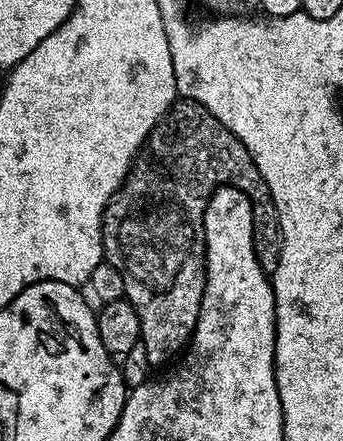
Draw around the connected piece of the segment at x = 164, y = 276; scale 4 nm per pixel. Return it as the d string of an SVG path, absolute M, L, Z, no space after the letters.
M180 99L172 104L166 116L159 121L159 125L152 130L147 141L139 149L139 154L135 157L135 162L132 164L131 169L128 170L127 177L123 179L122 186L111 197L110 202L107 203L107 209L103 212L103 251L105 260L106 263L117 266L117 270L121 270L121 274L125 278L123 294L133 306L133 310L137 310L137 318L141 318L141 342L145 346L145 354L151 366L163 364L166 360L172 359L171 361L174 361L186 349L191 335L195 333L197 318L199 317L199 303L203 297L205 282L207 281L207 251L203 241L203 215L213 190L220 188L223 184L232 184L234 188L239 188L246 194L247 199L251 201L252 216L255 219L255 257L259 260L264 272L268 274L274 272L279 261L279 251L283 245L283 238L279 234L279 215L275 212L275 203L271 201L267 183L261 178L261 174L257 170L247 147L226 126L221 122L217 122L217 118L209 115L202 104L195 104L192 100Z

